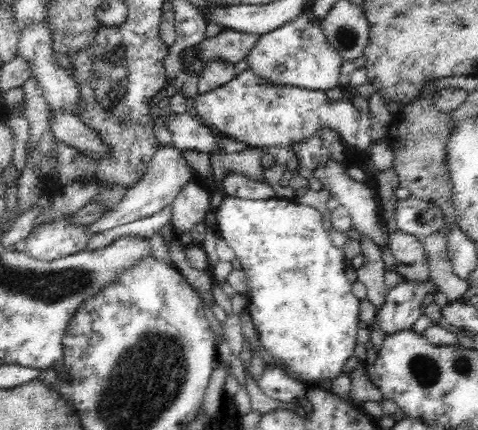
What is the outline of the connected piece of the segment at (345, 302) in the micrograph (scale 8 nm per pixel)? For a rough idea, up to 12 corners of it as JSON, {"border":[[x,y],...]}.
{"border":[[224,196],[272,365],[309,388],[357,354],[361,299],[322,213]]}

